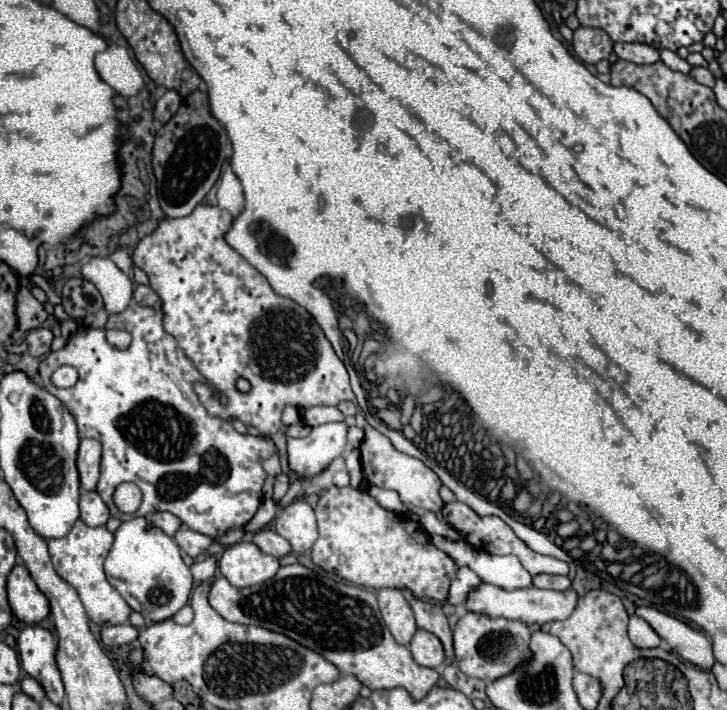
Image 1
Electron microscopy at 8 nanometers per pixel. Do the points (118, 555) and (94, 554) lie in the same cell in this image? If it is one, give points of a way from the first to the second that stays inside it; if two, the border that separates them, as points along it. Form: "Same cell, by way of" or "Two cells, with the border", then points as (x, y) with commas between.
Two cells, with the border (113, 534), (113, 545), (105, 558), (104, 571), (109, 584), (121, 594), (123, 600), (129, 604), (133, 611)

